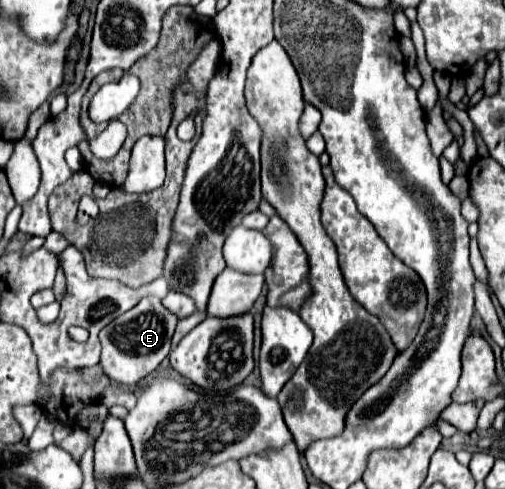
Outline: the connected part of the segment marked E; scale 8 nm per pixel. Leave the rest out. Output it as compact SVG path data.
M144 297L136 307L110 321L98 335L102 345L100 367L102 371L122 385L136 385L150 375L170 353L170 341L178 319L170 313L160 299Z

